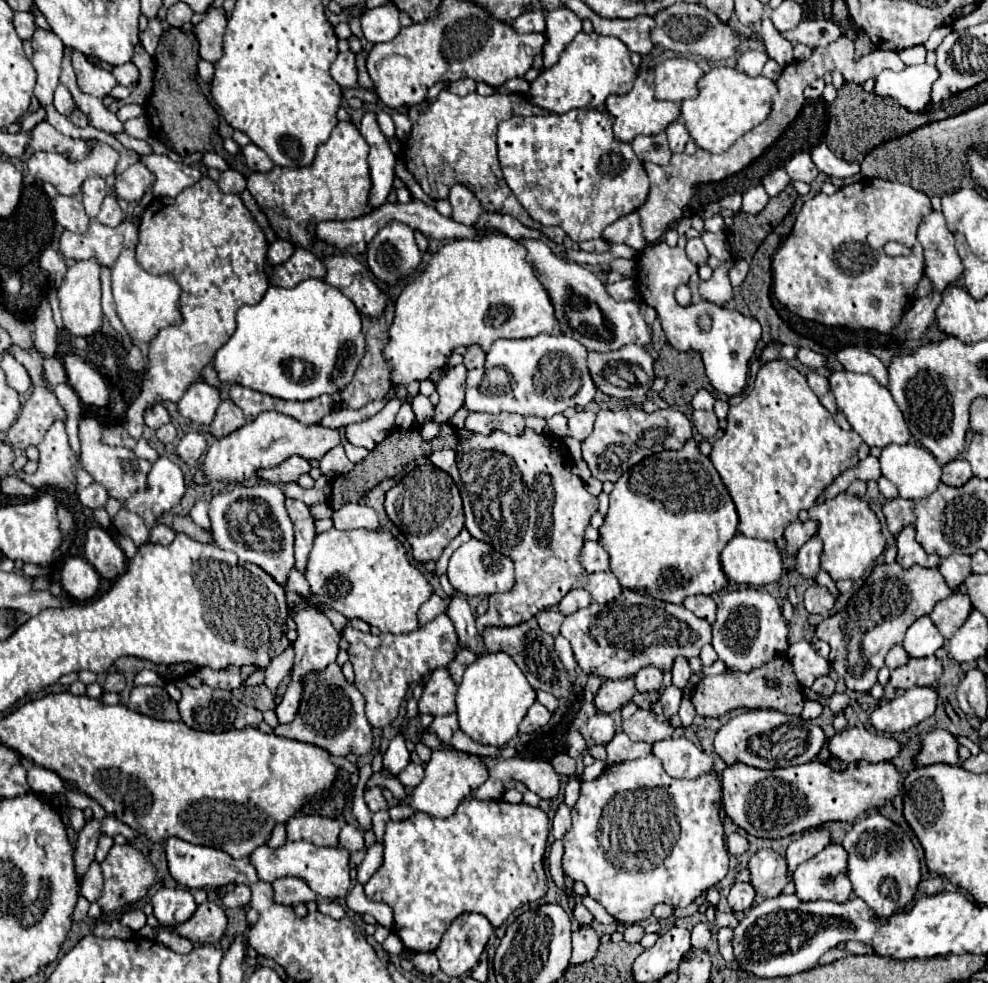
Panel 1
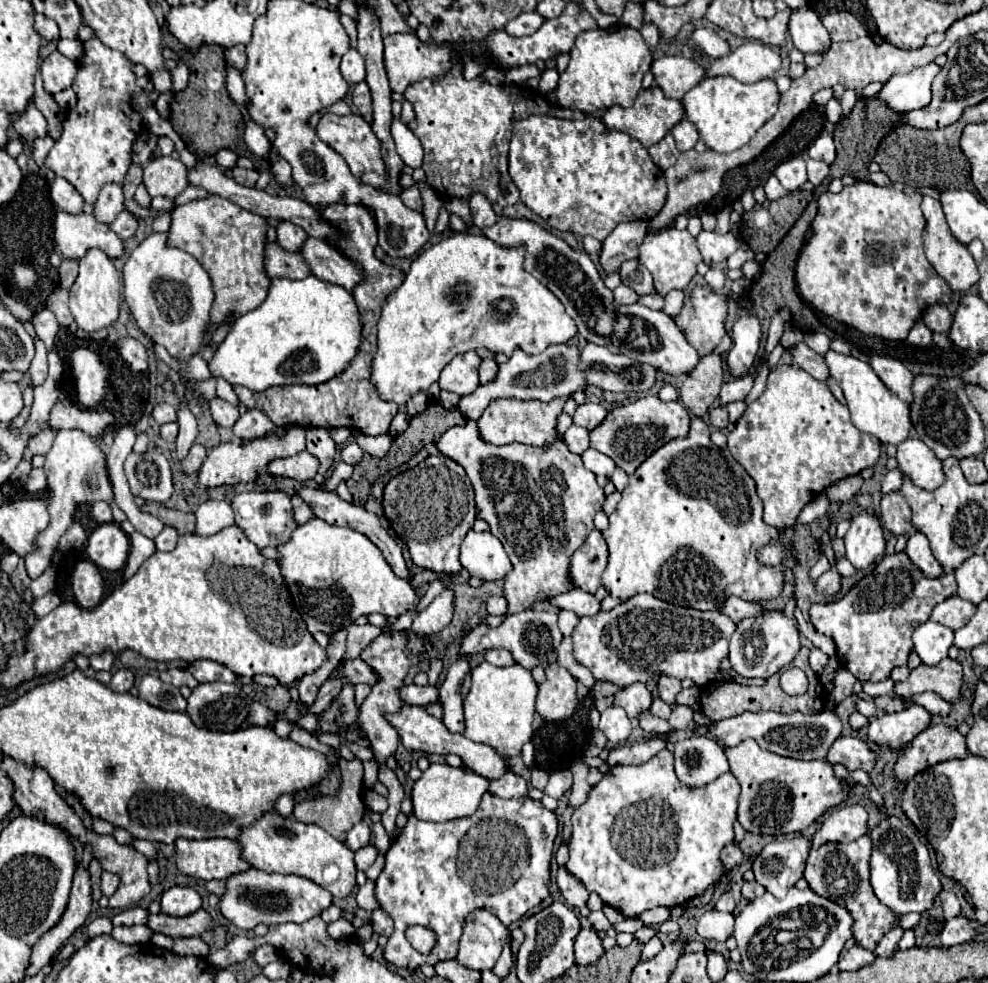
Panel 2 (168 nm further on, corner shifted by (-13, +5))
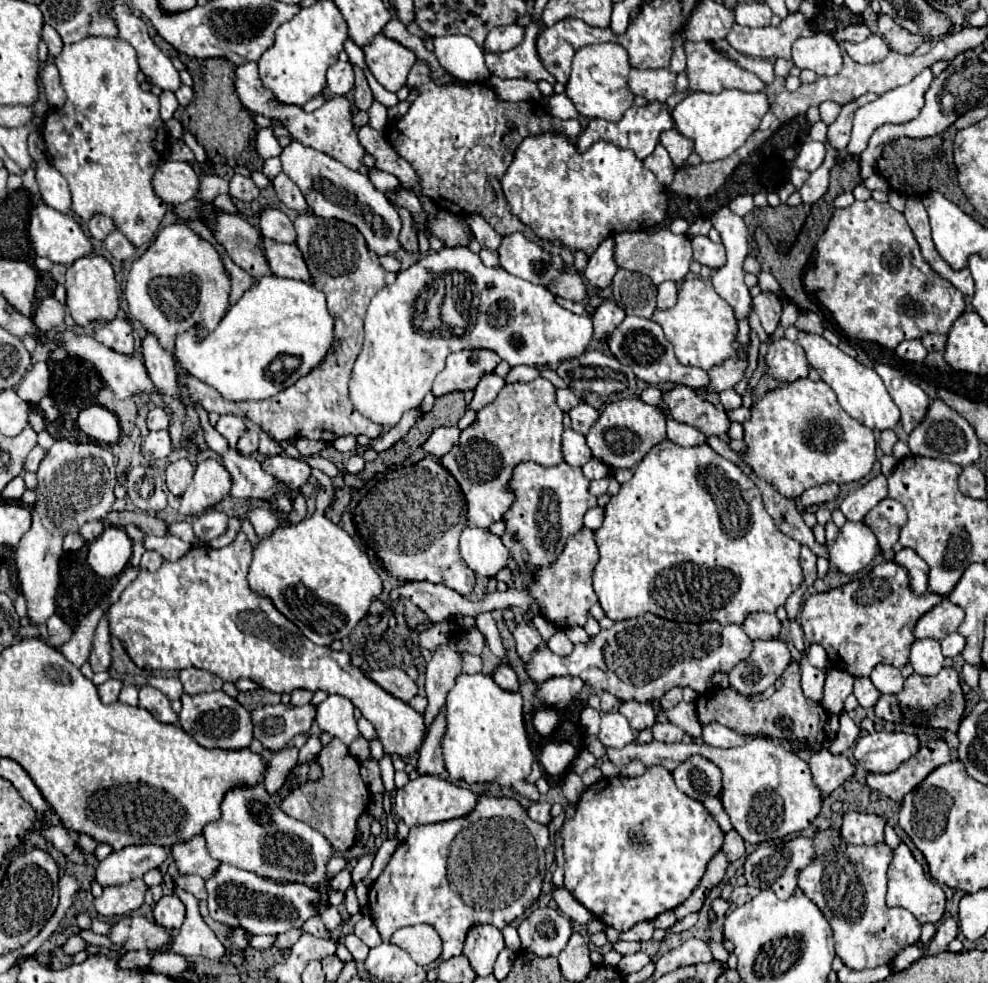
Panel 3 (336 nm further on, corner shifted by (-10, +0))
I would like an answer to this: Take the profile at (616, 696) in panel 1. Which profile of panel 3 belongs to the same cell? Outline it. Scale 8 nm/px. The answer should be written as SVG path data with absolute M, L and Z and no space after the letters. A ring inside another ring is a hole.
M622 702L620 704L620 712L628 718L630 726L634 730L646 730L646 728L652 728L656 724L656 712L650 704L642 704L642 702Z

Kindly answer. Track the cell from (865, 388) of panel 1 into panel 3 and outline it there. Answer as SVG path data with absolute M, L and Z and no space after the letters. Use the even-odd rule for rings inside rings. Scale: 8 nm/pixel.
M788 326L786 328L786 338L802 346L802 350L806 352L806 358L808 358L810 366L816 368L818 374L820 374L820 378L836 392L840 406L854 420L858 420L860 424L864 424L864 426L868 426L868 428L872 428L876 432L892 430L896 426L896 422L900 420L900 410L894 404L894 400L890 398L884 382L880 380L880 376L872 368L868 368L868 366L860 364L856 358L844 354L838 346L830 344L824 336L798 330L796 326Z

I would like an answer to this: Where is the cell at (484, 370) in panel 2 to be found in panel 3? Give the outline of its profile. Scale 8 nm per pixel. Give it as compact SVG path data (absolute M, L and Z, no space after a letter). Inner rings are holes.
M486 374L478 382L478 386L474 388L474 398L468 404L468 408L474 410L474 412L478 412L480 408L488 406L498 396L498 392L502 390L502 386L504 386L504 380L498 374Z

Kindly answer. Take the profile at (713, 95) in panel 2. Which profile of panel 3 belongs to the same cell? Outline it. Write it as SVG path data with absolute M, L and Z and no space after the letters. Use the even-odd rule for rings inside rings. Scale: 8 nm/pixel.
M724 90L720 94L704 94L694 92L688 94L674 110L672 120L674 128L694 142L694 152L702 158L702 162L716 162L728 158L734 150L738 150L748 136L760 126L762 116L768 112L768 100L762 92L746 94L740 90Z

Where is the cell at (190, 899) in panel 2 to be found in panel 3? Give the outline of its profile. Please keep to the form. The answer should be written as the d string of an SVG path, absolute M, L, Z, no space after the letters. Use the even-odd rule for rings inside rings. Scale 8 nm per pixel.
M176 894L162 896L154 906L154 922L168 930L178 930L184 922L184 904Z

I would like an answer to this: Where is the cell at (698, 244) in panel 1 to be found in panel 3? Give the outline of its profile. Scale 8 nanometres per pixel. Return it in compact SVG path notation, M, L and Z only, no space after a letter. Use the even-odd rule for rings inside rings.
M692 236L690 240L692 240L692 250L694 250L694 260L714 270L724 266L726 252L722 244L714 244L708 236Z

